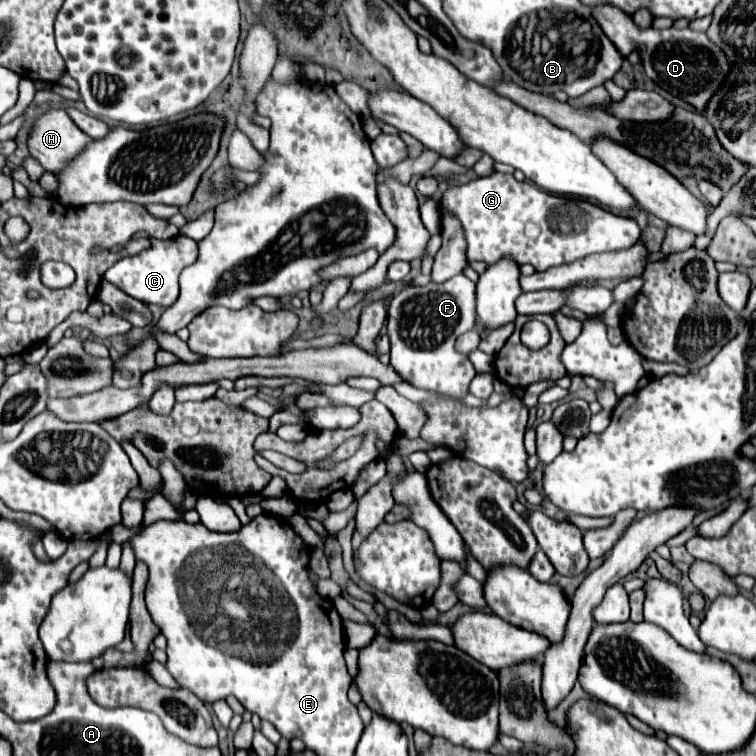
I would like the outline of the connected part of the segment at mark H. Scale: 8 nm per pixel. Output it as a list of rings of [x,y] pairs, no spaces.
[[[53,108],[37,116],[27,146],[31,156],[53,172],[61,170],[67,160],[77,156],[85,148],[87,140],[89,136],[75,126],[65,110]]]

